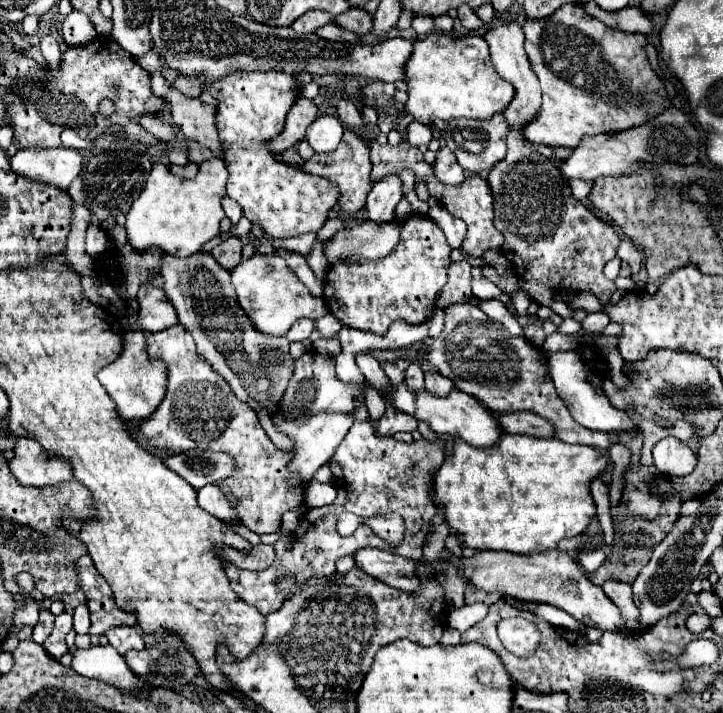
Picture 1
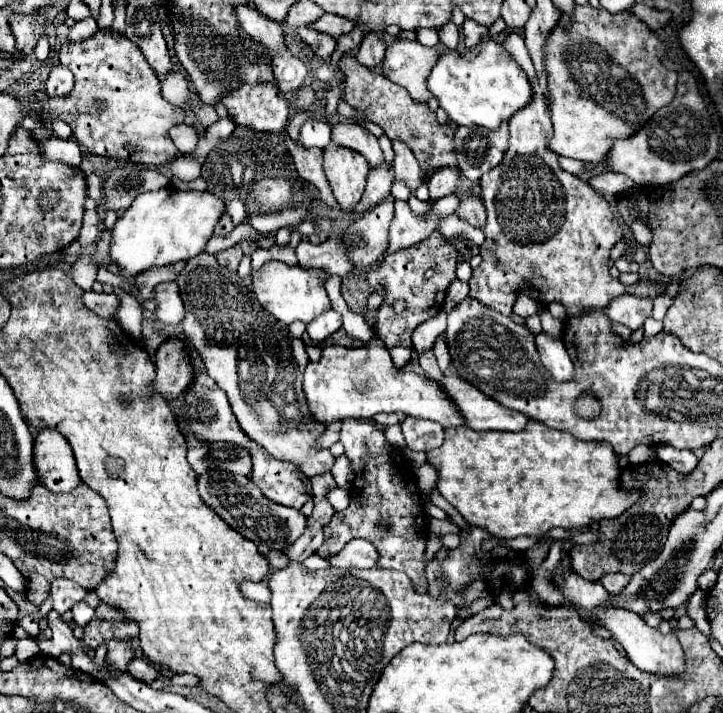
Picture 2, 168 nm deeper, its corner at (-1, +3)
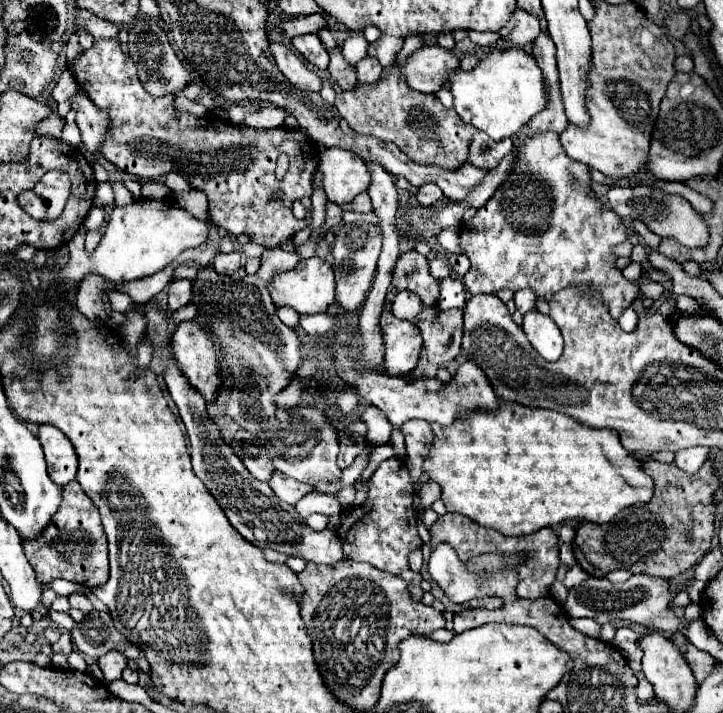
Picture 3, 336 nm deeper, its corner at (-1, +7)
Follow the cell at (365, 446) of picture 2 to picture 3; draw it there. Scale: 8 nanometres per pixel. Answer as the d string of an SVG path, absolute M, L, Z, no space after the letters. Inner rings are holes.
M389 458L381 462L375 474L369 480L369 496L363 506L349 510L349 518L341 518L339 536L343 542L345 556L351 560L363 560L371 566L397 574L407 582L409 596L419 602L423 590L419 582L421 574L411 572L407 564L407 556L411 550L421 546L421 538L417 536L415 526L415 510L413 510L413 484L405 464L397 458Z

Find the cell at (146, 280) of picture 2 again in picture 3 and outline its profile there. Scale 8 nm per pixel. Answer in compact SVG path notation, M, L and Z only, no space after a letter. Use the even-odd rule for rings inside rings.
M183 264L183 266L179 266L177 270L175 270L175 276L173 278L187 278L187 280L193 280L193 278L197 278L197 272L201 270L201 264Z

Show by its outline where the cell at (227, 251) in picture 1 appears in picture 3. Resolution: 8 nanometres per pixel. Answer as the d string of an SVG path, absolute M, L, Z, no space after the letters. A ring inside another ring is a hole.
M237 250L229 252L229 254L219 252L213 258L213 268L217 270L217 274L233 274L235 270L241 268L241 254Z

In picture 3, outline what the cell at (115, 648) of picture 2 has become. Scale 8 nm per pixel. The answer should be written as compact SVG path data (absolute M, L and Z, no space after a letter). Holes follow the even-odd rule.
M111 650L111 652L107 652L105 656L101 656L101 658L97 660L97 666L101 668L105 680L107 680L107 682L113 682L113 680L119 680L119 678L121 678L123 668L127 666L127 658L125 658L121 652Z

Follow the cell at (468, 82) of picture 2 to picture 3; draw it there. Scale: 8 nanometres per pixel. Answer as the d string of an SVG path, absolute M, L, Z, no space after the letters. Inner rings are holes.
M511 48L505 52L493 50L471 72L455 70L449 74L449 88L455 98L457 114L477 130L487 132L493 140L511 138L533 118L533 114L545 110L549 100L543 72L535 58L523 48Z

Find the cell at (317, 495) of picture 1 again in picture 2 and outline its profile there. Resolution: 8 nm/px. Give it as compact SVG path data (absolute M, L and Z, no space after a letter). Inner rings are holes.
M333 488L327 492L325 498L335 510L343 510L349 506L349 490L345 490L345 488Z

